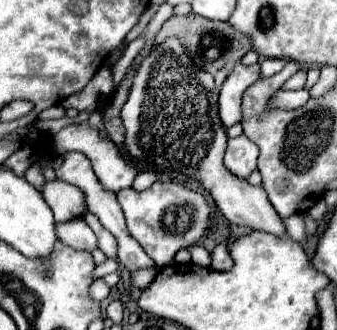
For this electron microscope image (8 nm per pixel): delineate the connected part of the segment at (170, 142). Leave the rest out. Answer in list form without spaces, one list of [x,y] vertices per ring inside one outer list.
[[[169,38],[169,46],[157,46],[141,62],[131,94],[121,108],[121,118],[127,130],[125,150],[131,158],[139,158],[143,168],[155,168],[159,172],[171,168],[197,178],[205,190],[211,192],[217,208],[229,222],[283,238],[285,224],[271,206],[265,190],[231,176],[223,166],[227,134],[223,124],[219,124],[217,96],[219,90],[215,88],[213,76],[195,70],[179,40]]]

